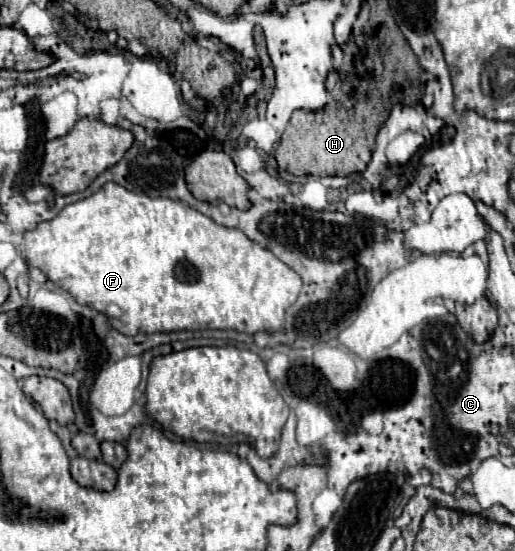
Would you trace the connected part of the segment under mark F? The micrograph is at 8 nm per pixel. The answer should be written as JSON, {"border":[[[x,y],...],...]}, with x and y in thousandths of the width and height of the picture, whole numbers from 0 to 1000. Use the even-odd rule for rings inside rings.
{"border":[[[204,332],[188,350],[177,358],[165,358],[150,368],[134,368],[118,379],[111,394],[99,401],[80,401],[68,416],[49,423],[49,470],[56,481],[76,485],[95,510],[103,510],[111,521],[130,525],[157,554],[177,554],[192,568],[208,572],[212,590],[239,608],[262,608],[266,601],[274,604],[305,604],[305,601],[383,601],[383,597],[456,597],[468,604],[499,604],[507,597],[515,601],[542,601],[553,583],[553,564],[561,554],[573,550],[581,528],[584,528],[584,503],[557,485],[550,474],[542,474],[522,452],[511,452],[495,437],[487,437],[468,416],[456,412],[437,412],[417,405],[410,394],[386,387],[383,379],[367,376],[363,368],[351,368],[344,361],[324,361],[324,358],[285,358],[278,350],[258,350],[231,332]]]}

